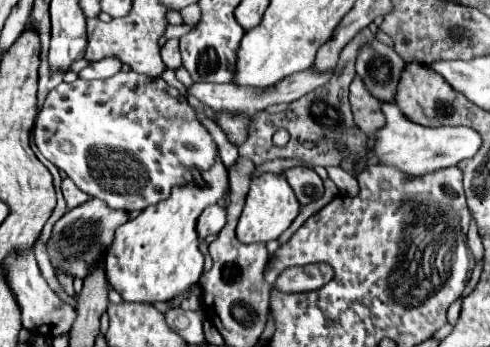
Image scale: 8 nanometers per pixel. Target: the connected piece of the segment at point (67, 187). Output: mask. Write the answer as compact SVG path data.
M63 179L63 185L61 185L61 191L63 191L63 197L65 197L65 203L67 203L67 209L73 209L81 203L85 203L89 197L85 193L81 193L81 189L77 189L73 185L73 181L69 179Z

